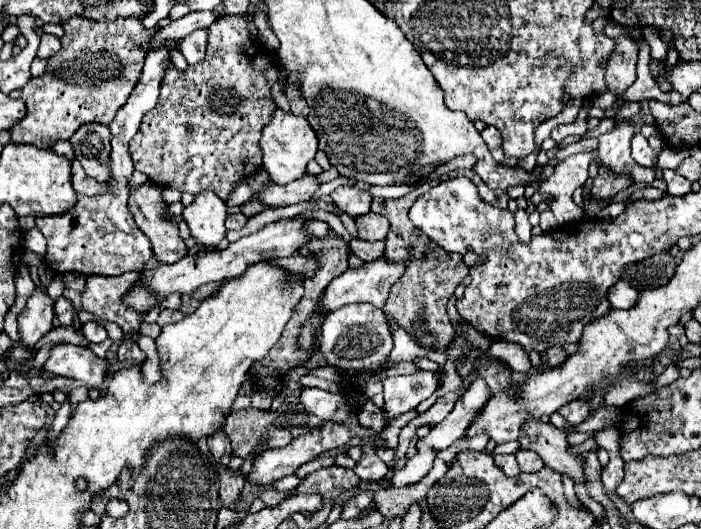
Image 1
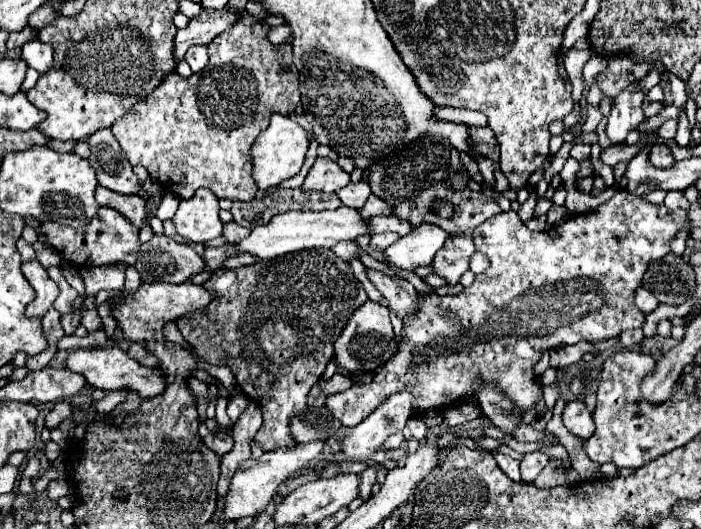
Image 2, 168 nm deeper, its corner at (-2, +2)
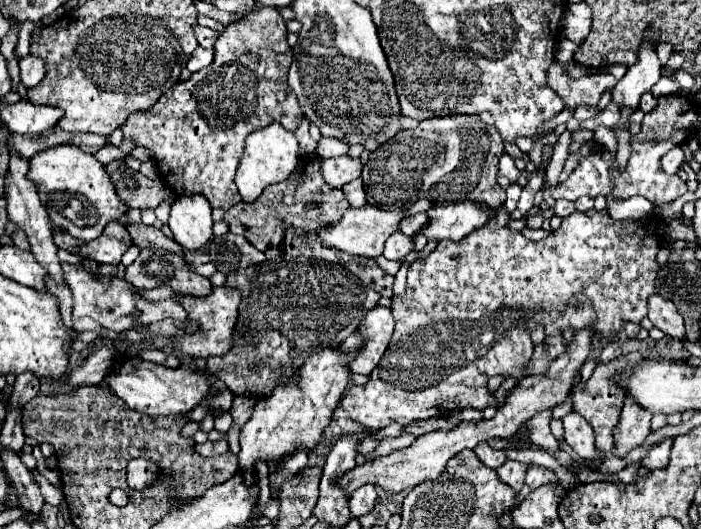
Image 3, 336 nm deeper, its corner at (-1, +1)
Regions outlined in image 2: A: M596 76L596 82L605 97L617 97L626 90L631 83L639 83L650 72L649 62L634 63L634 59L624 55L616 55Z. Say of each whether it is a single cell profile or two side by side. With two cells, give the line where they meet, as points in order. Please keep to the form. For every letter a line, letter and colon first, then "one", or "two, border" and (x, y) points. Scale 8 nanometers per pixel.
A: one

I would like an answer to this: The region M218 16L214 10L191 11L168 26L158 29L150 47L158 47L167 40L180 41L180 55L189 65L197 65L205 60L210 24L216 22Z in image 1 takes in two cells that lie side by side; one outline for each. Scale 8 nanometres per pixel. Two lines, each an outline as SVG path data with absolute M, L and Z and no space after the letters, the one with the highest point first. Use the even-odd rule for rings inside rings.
M214 10L191 11L186 16L172 21L168 26L158 29L156 35L152 38L150 47L158 47L167 40L180 41L180 39L186 38L188 34L195 30L200 30L200 28L211 30L210 24L216 22L218 16L219 14Z
M200 28L180 39L178 52L189 65L197 65L205 60L208 31L207 28Z

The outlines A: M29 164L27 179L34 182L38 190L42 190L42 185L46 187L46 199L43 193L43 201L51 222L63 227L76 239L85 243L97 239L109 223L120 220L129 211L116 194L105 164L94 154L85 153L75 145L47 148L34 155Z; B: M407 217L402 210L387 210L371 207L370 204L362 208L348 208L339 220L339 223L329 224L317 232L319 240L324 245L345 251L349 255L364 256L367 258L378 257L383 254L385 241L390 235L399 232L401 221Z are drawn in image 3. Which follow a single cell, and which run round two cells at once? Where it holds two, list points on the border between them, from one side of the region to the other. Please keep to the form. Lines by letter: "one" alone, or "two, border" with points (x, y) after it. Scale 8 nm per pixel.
A: one
B: one

